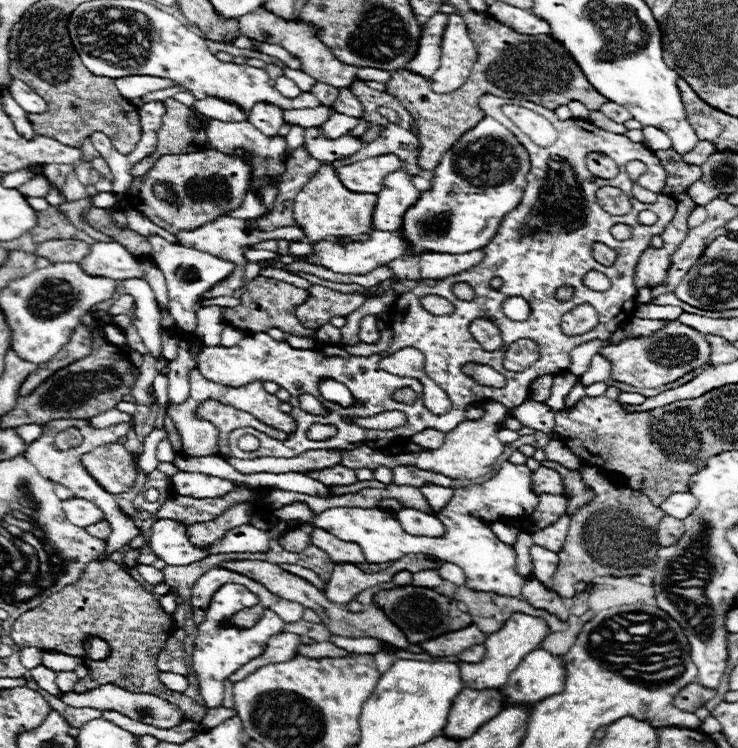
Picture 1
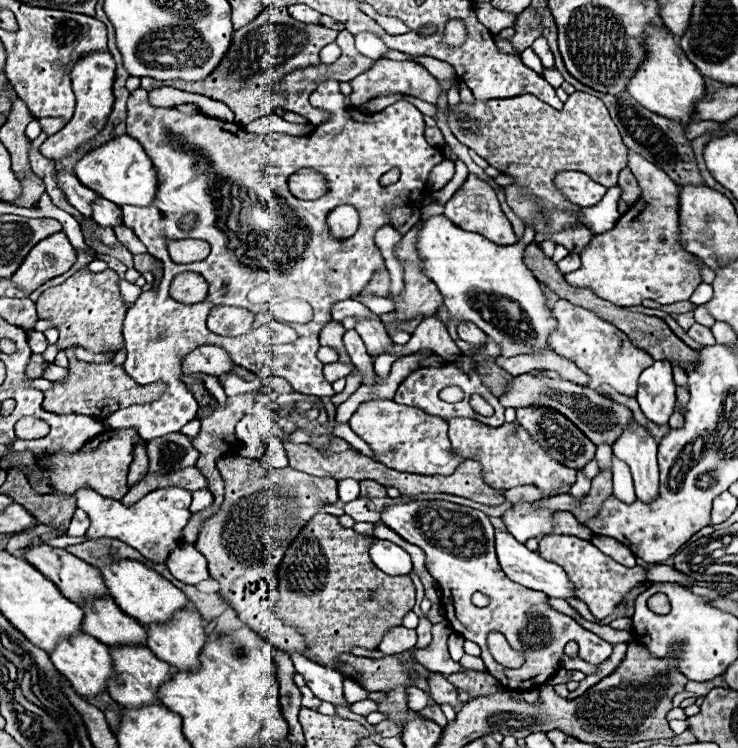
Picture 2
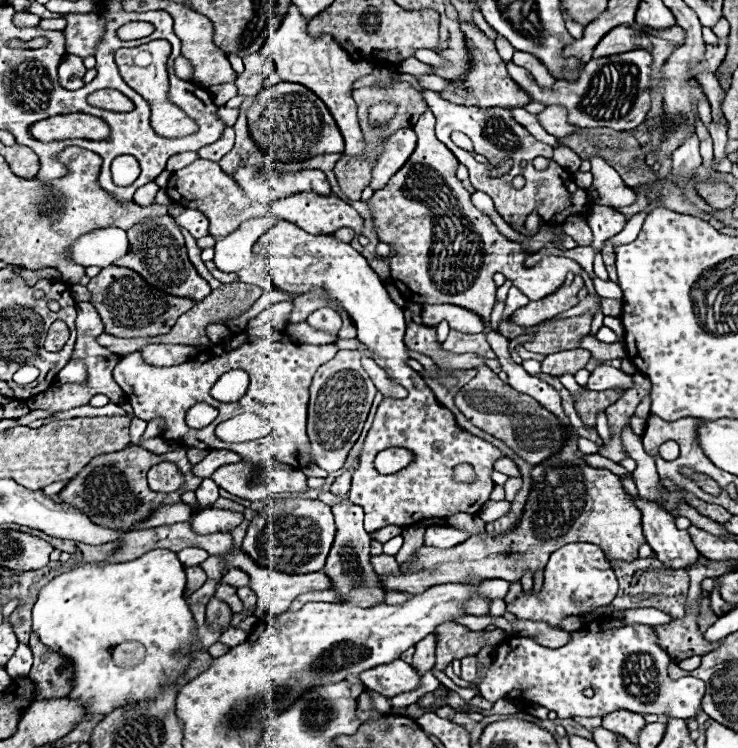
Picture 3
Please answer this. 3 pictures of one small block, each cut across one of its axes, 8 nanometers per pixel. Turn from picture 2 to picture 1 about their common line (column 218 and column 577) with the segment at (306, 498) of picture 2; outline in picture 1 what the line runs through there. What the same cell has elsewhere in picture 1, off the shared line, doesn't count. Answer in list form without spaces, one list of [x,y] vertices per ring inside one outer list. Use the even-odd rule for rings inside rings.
[[[550,440],[544,446],[546,460],[554,460],[564,468],[582,472],[582,480],[594,490],[592,502],[582,506],[570,516],[570,528],[564,550],[558,554],[558,570],[554,574],[554,592],[562,598],[574,598],[578,582],[592,582],[598,576],[636,576],[636,570],[656,558],[656,530],[664,510],[654,506],[652,500],[626,486],[614,486],[602,478],[598,468],[586,468],[576,456],[562,444],[562,440]],[[614,558],[614,560],[612,560]],[[618,558],[618,560],[616,560]]]

